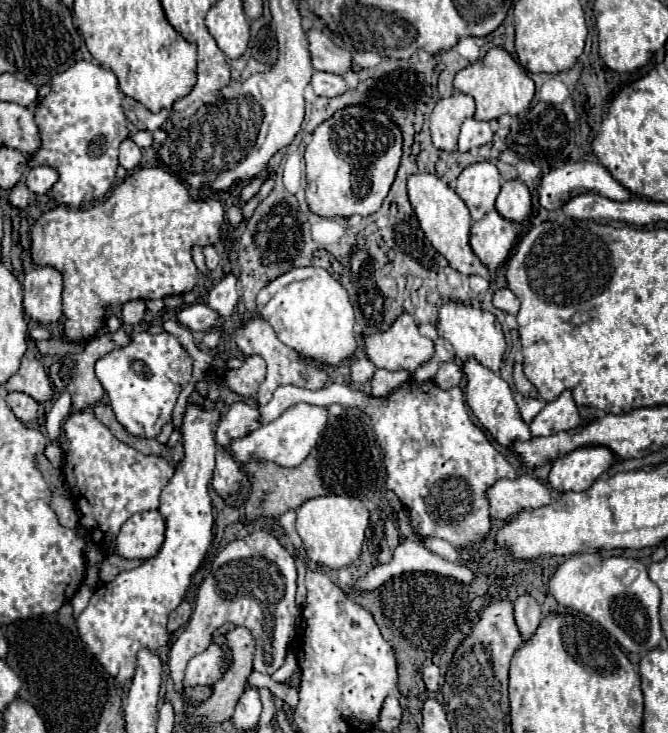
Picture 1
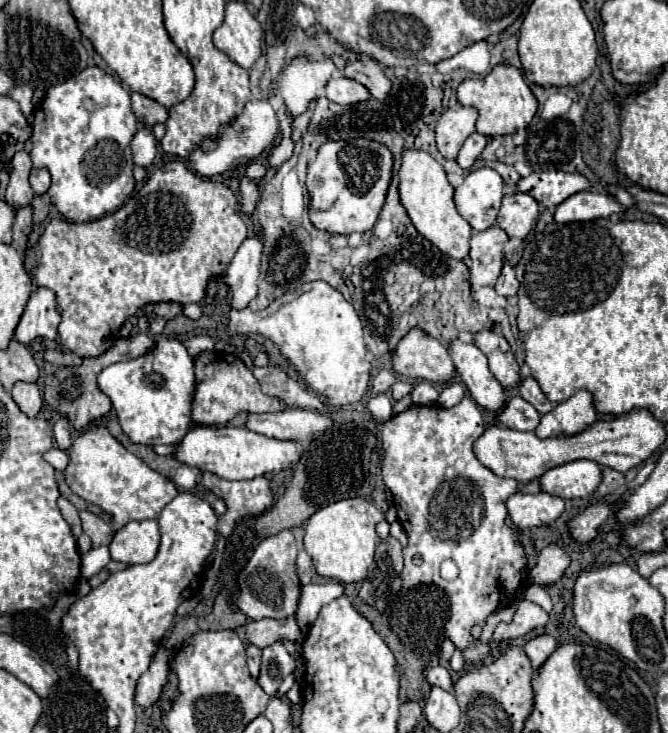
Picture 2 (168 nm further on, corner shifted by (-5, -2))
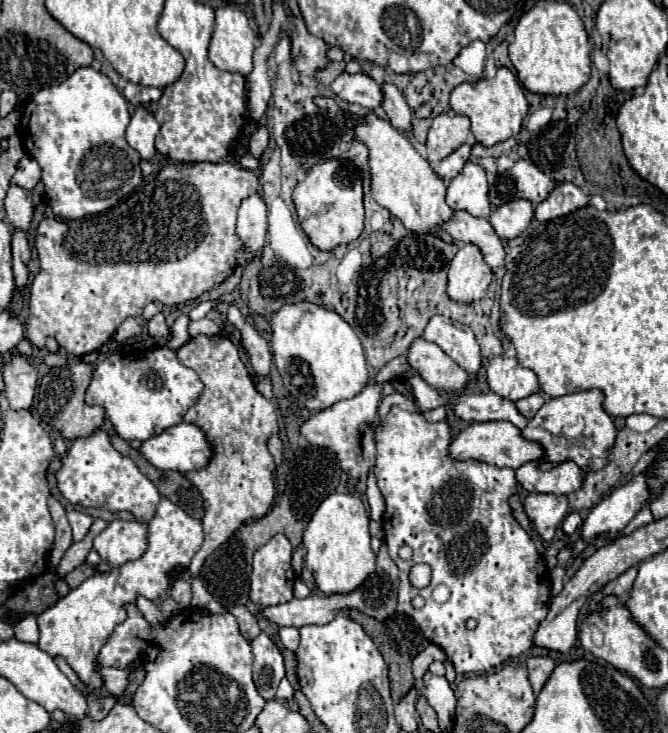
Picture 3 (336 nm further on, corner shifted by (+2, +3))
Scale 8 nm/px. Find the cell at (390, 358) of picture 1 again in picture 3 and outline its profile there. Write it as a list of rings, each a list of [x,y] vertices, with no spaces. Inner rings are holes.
[[[415,339],[409,349],[409,365],[431,387],[439,391],[465,391],[469,373],[461,369],[445,351],[425,339]]]

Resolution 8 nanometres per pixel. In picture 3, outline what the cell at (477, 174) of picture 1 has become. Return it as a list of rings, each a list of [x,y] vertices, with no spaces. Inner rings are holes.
[[[467,161],[461,173],[447,187],[447,205],[453,211],[467,211],[473,217],[489,217],[489,185],[483,167]]]

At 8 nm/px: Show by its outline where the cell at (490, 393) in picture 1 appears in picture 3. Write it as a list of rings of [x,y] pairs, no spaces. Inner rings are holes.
[[[435,315],[427,323],[423,339],[437,343],[467,373],[477,375],[477,371],[481,369],[479,343],[475,341],[475,335],[467,325],[443,315]]]

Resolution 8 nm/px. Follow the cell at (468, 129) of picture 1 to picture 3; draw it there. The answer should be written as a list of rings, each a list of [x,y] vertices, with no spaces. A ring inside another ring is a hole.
[[[461,145],[457,151],[453,151],[449,157],[445,157],[443,161],[439,161],[433,171],[443,179],[443,181],[451,181],[453,177],[457,177],[465,165],[465,161],[469,159],[471,153],[471,145]]]

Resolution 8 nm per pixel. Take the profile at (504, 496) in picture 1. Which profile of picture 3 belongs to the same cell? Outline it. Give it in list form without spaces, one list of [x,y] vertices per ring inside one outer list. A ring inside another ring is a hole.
[[[531,493],[525,499],[525,513],[527,513],[529,521],[535,525],[537,533],[549,543],[553,539],[561,519],[567,517],[567,513],[569,513],[567,497]]]

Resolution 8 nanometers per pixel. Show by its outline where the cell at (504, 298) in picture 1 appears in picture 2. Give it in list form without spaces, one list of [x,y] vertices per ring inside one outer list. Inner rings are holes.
[[[506,260],[504,270],[502,270],[502,274],[500,274],[500,278],[498,278],[498,282],[496,282],[494,288],[496,288],[496,292],[498,292],[500,296],[504,296],[504,298],[512,298],[512,296],[518,294],[518,286],[520,286],[520,282],[516,280],[514,270],[512,270],[512,266],[510,266],[508,260]]]

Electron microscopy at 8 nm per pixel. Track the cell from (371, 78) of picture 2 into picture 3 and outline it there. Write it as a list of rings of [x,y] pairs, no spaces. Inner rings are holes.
[[[385,83],[383,89],[385,89],[385,105],[383,105],[383,109],[385,109],[391,125],[393,125],[397,131],[409,135],[409,133],[413,131],[413,127],[411,127],[413,113],[411,113],[411,109],[409,109],[407,101],[403,99],[401,91],[399,91],[395,85]]]

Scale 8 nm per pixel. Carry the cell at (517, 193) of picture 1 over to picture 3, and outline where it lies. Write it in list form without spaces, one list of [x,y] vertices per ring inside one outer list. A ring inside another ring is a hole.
[[[525,199],[505,203],[489,217],[495,233],[503,241],[515,239],[519,233],[523,233],[529,227],[531,219],[533,219],[533,203]]]

